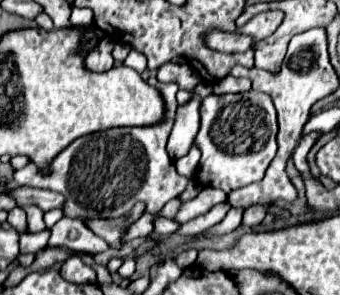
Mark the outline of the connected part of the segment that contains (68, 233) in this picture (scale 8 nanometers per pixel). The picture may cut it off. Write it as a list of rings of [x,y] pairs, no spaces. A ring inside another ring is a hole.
[[[62,217],[52,229],[50,229],[52,237],[50,243],[52,247],[64,245],[68,249],[74,251],[86,251],[86,253],[102,253],[108,249],[108,245],[96,237],[80,219],[72,219],[72,217]]]

